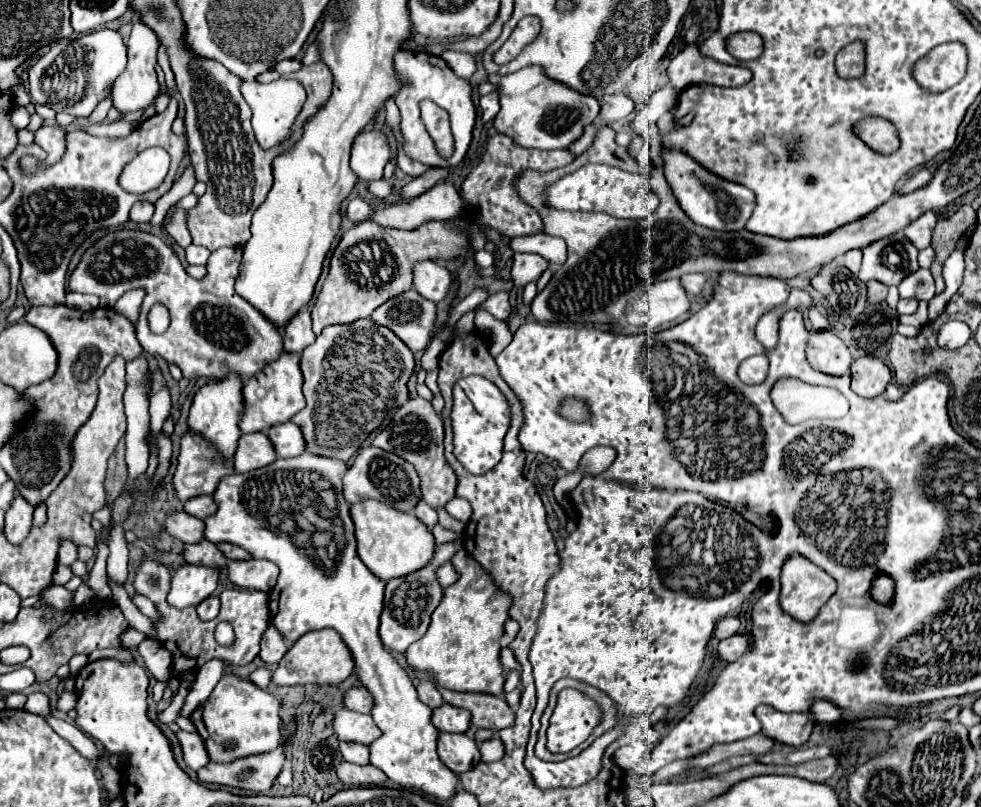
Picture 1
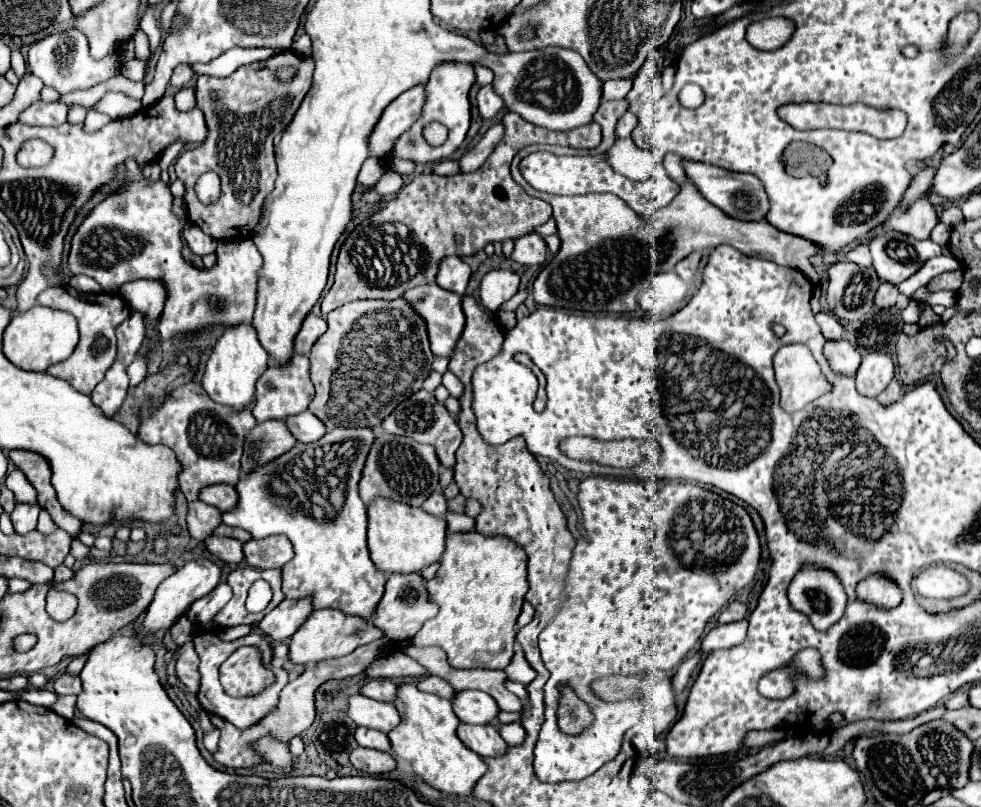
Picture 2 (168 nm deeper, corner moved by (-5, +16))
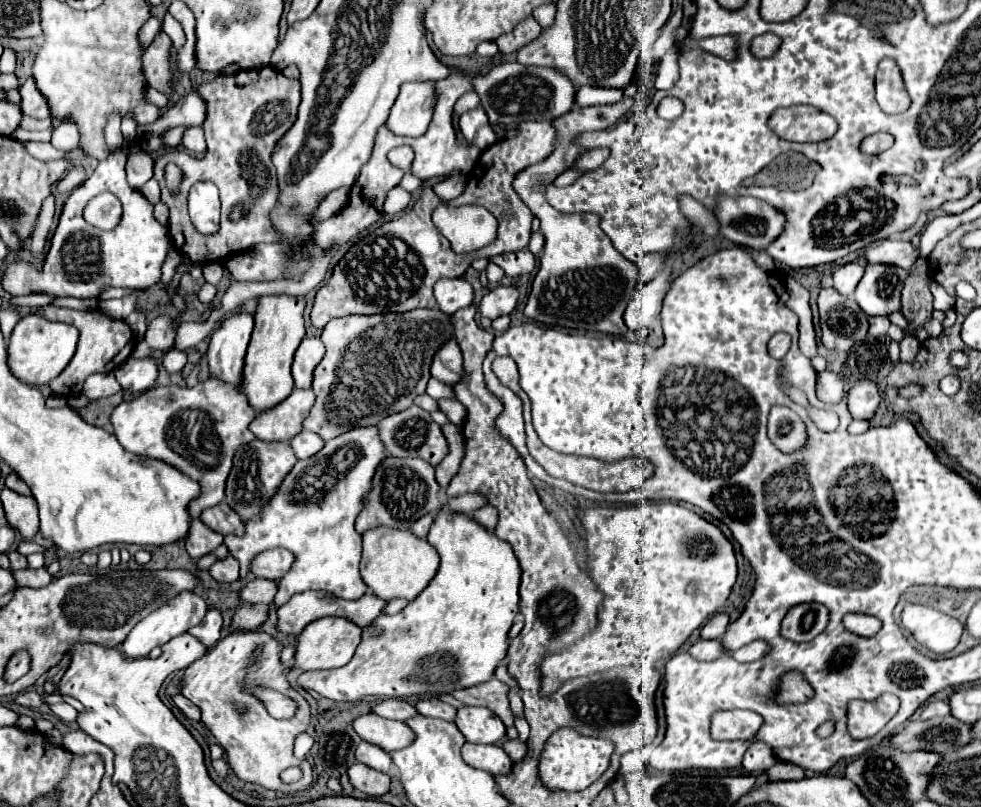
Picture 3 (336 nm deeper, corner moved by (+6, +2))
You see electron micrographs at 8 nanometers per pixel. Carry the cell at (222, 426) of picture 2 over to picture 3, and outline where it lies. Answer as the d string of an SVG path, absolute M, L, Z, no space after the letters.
M209 378L193 388L157 386L133 400L123 400L113 410L111 424L125 450L147 458L159 458L201 484L201 496L189 504L191 516L199 518L205 508L225 498L225 480L231 470L233 454L241 444L255 438L249 430L253 418L253 408L233 384Z

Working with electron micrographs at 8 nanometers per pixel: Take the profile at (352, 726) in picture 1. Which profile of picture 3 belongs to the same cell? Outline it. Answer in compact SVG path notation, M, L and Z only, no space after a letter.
M373 712L359 716L353 722L353 728L365 742L377 744L387 752L401 750L401 748L409 746L415 738L415 734L409 730L409 726L405 726L405 722L385 720Z

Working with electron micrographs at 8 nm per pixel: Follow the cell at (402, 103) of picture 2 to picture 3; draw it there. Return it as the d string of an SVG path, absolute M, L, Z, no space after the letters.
M435 82L401 84L401 92L391 108L387 126L395 134L421 136L425 134L435 108Z

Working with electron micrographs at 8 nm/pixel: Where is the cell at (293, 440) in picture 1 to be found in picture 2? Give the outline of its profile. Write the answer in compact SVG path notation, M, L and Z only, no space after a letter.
M304 410L304 412L296 414L296 416L288 416L284 422L286 422L288 430L292 432L292 436L298 442L306 442L308 444L308 442L320 440L326 434L324 424L310 410Z

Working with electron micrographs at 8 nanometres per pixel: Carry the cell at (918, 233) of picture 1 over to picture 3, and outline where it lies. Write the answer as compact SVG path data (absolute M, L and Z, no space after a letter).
M879 240L865 248L865 258L867 264L891 264L907 270L919 258L919 250L911 242Z

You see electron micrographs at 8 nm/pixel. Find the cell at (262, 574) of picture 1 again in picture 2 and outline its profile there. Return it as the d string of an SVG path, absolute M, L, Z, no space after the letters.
M268 536L244 544L244 560L254 568L282 568L292 556L294 550L286 536Z

